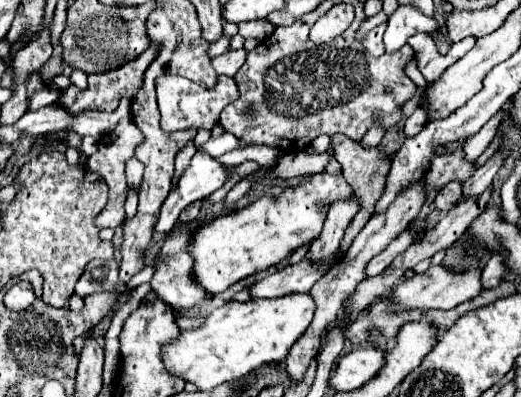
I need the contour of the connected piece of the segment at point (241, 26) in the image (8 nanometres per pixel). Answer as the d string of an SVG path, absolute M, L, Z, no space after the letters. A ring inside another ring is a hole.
M258 19L258 21L248 21L238 23L238 33L244 37L244 39L248 39L248 37L254 37L254 39L258 39L258 41L262 41L262 39L266 39L266 37L270 37L270 33L274 31L274 27L266 21L266 19Z

